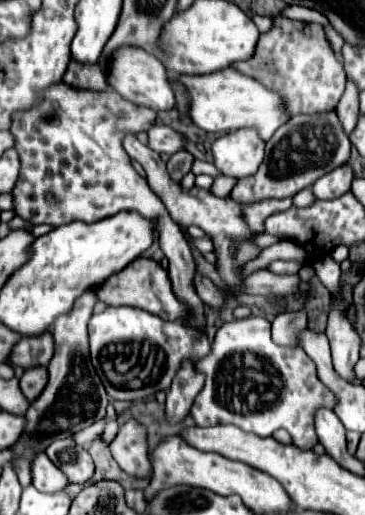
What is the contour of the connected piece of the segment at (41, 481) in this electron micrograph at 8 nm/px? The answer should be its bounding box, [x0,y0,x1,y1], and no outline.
[30,452,68,492]

